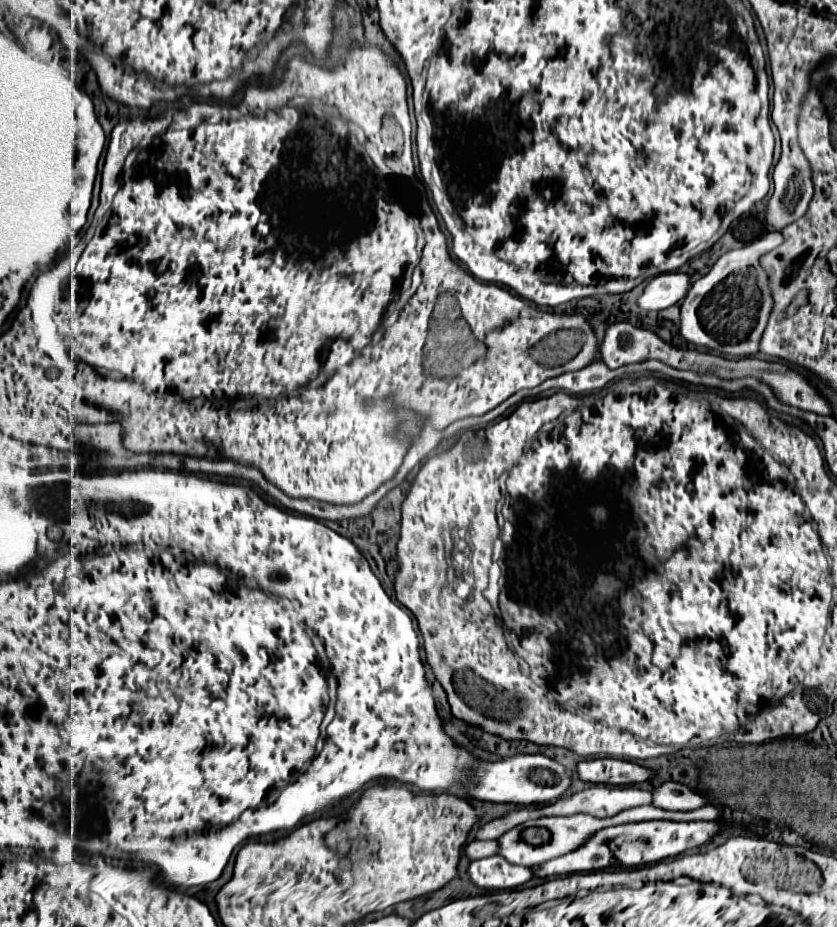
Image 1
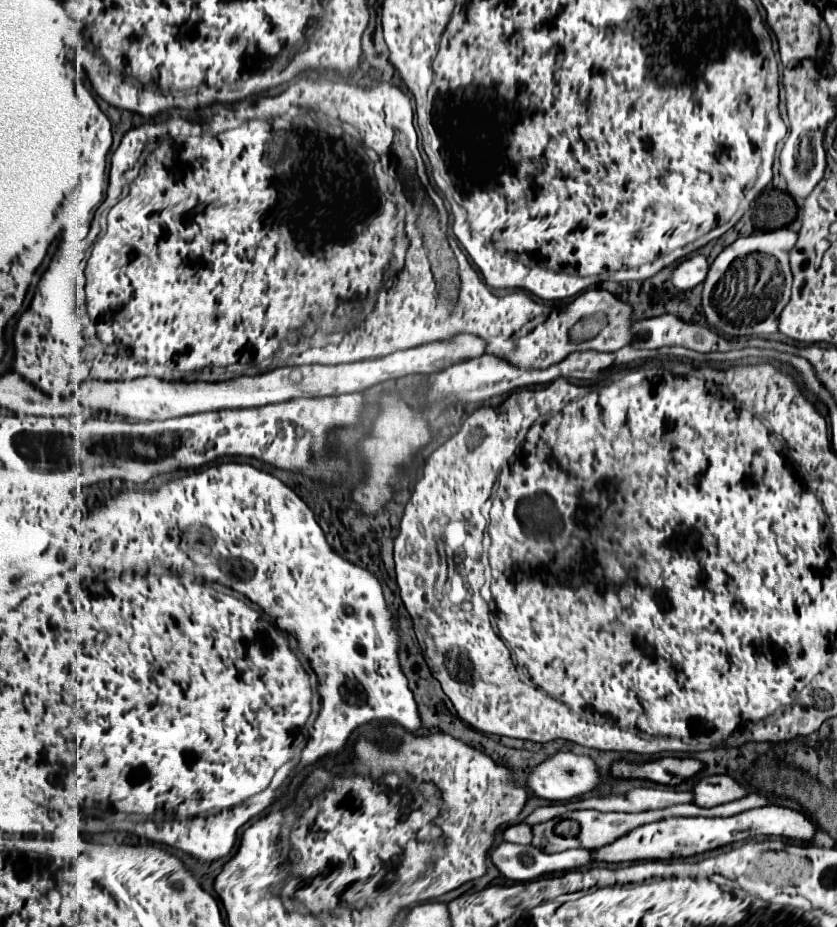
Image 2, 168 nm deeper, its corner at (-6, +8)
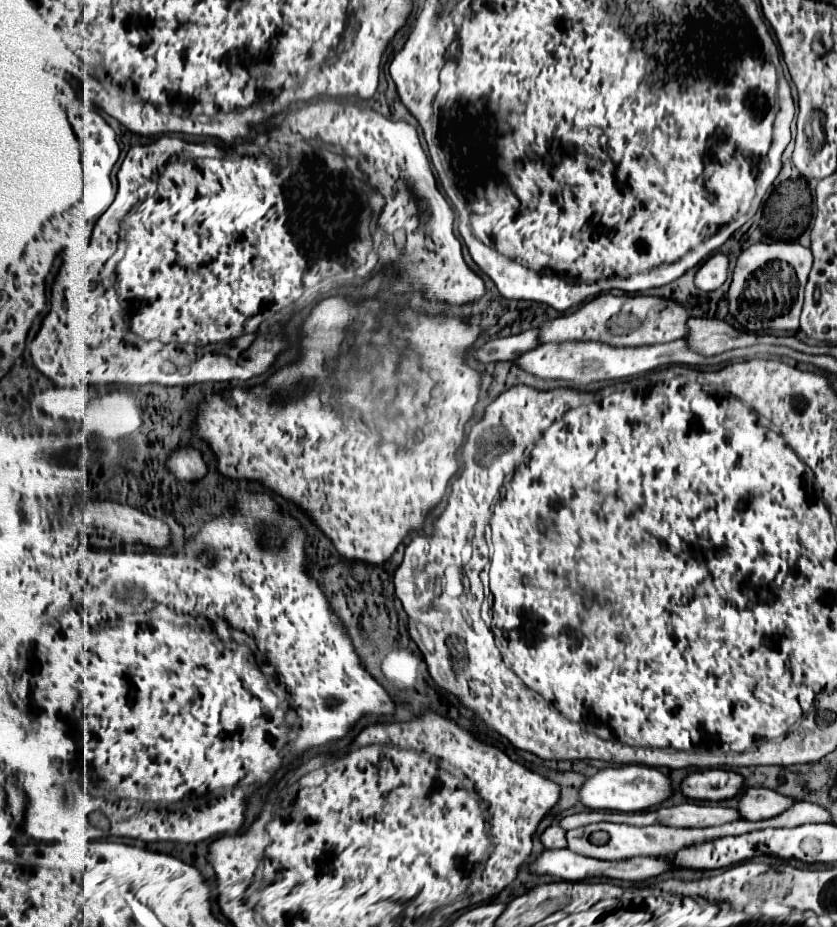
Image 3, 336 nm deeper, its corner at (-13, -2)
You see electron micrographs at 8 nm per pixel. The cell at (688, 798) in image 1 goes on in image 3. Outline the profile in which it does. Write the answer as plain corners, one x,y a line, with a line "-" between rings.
749,787
737,799
739,799
737,811
739,811
741,819
747,819
747,821
775,817
795,803
795,799
779,795
771,789
763,789
763,787

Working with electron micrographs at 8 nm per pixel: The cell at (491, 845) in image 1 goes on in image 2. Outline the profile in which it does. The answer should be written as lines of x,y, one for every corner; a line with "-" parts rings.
528,823
512,825
502,833
502,837
510,843
530,843
532,841
532,825
528,825

